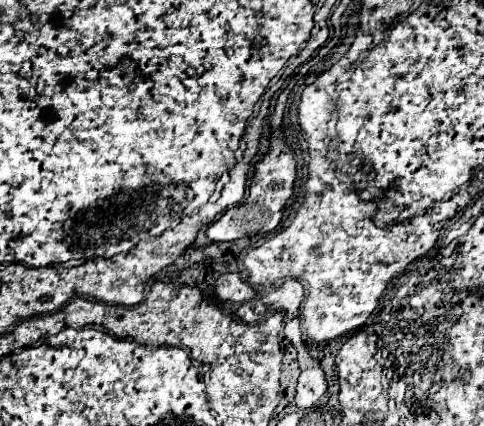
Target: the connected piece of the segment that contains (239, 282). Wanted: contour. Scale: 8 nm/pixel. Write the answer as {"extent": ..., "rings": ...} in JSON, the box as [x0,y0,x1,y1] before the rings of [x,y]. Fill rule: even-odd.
{"extent":[215,273,255,301],"rings":[[[227,273],[227,275],[221,275],[217,279],[217,285],[215,285],[215,293],[219,299],[225,299],[225,301],[249,301],[255,297],[255,289],[251,285],[247,285],[243,281],[243,277],[239,273]]]}

